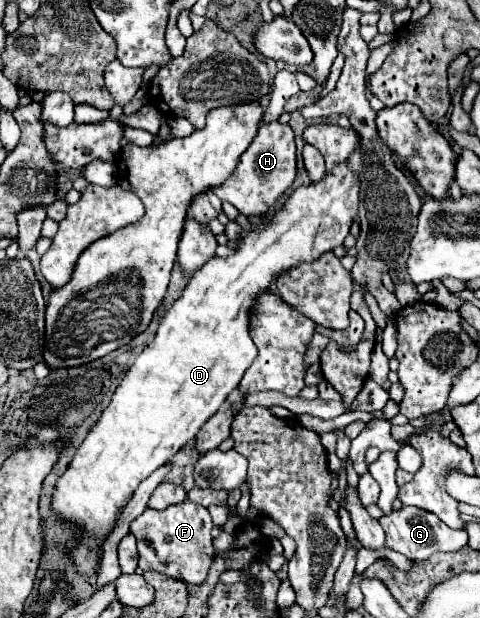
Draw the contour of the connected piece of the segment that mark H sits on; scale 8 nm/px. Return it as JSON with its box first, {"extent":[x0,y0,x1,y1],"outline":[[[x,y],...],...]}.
{"extent":[214,120,296,216],"outline":[[[272,120],[270,124],[262,124],[256,138],[252,140],[250,148],[240,156],[240,162],[234,174],[218,184],[214,192],[220,200],[230,202],[240,214],[246,216],[262,216],[274,208],[274,202],[290,188],[296,178],[296,144],[294,144],[294,130],[288,124],[280,124]]]}

